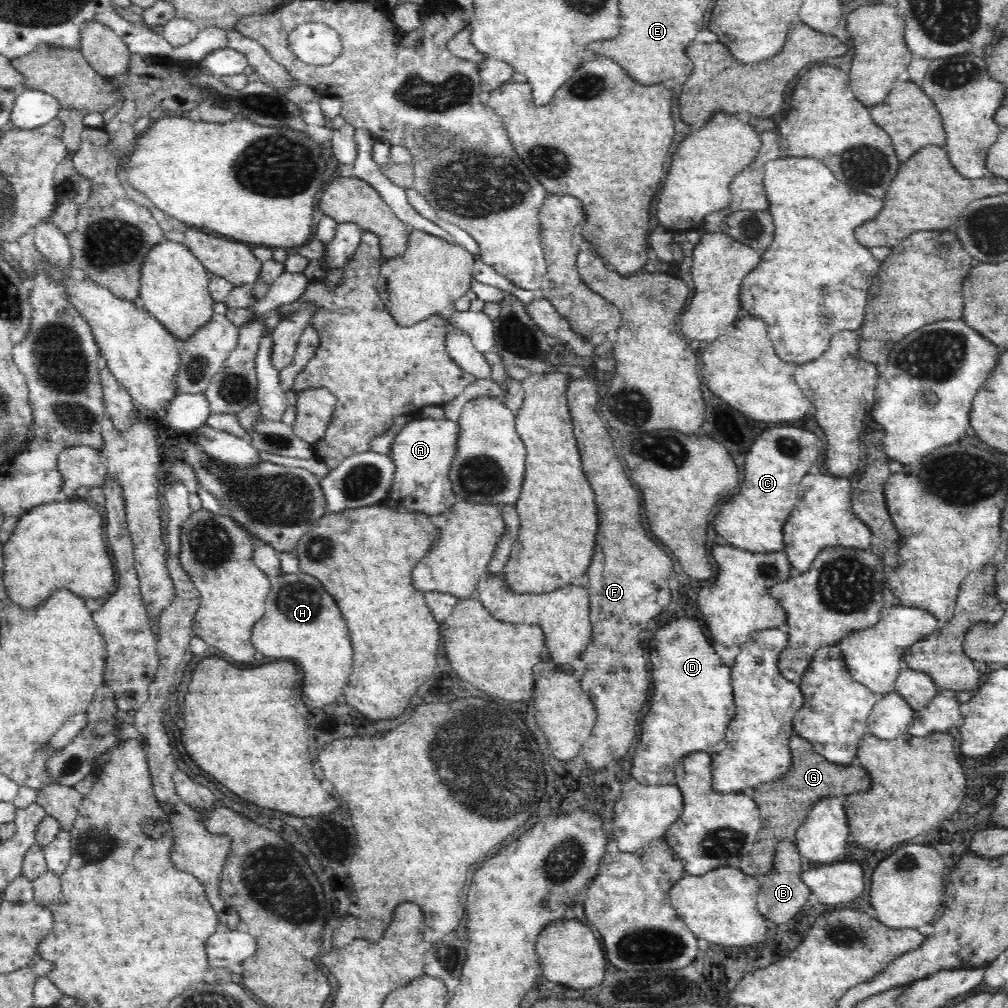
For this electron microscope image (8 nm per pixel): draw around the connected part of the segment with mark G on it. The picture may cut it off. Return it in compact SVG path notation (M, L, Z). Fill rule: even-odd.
M800 736L790 738L792 748L792 768L778 780L772 783L759 784L753 789L753 800L759 808L763 826L757 834L753 849L743 856L740 870L746 875L758 877L770 873L775 859L777 844L783 840L795 840L795 833L806 820L812 806L820 799L829 797L844 797L854 792L866 792L870 788L870 774L864 768L830 763L820 753L814 751L808 740Z

